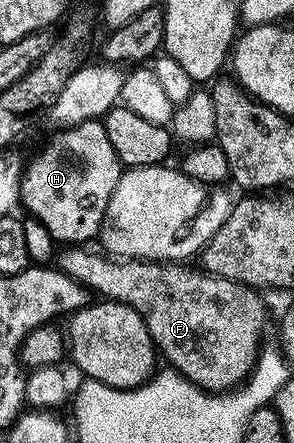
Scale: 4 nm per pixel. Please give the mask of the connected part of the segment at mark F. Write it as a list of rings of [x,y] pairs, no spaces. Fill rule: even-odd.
[[[70,246],[63,250],[66,251],[61,251],[56,258],[59,270],[76,279],[95,295],[134,308],[147,325],[157,353],[163,359],[166,357],[171,362],[169,365],[177,373],[183,374],[189,382],[211,392],[233,390],[245,382],[264,342],[262,329],[266,326],[266,306],[257,289],[232,279],[216,278],[198,268],[193,270],[190,264],[183,264],[181,261],[152,262],[140,258],[119,260],[80,246]]]

